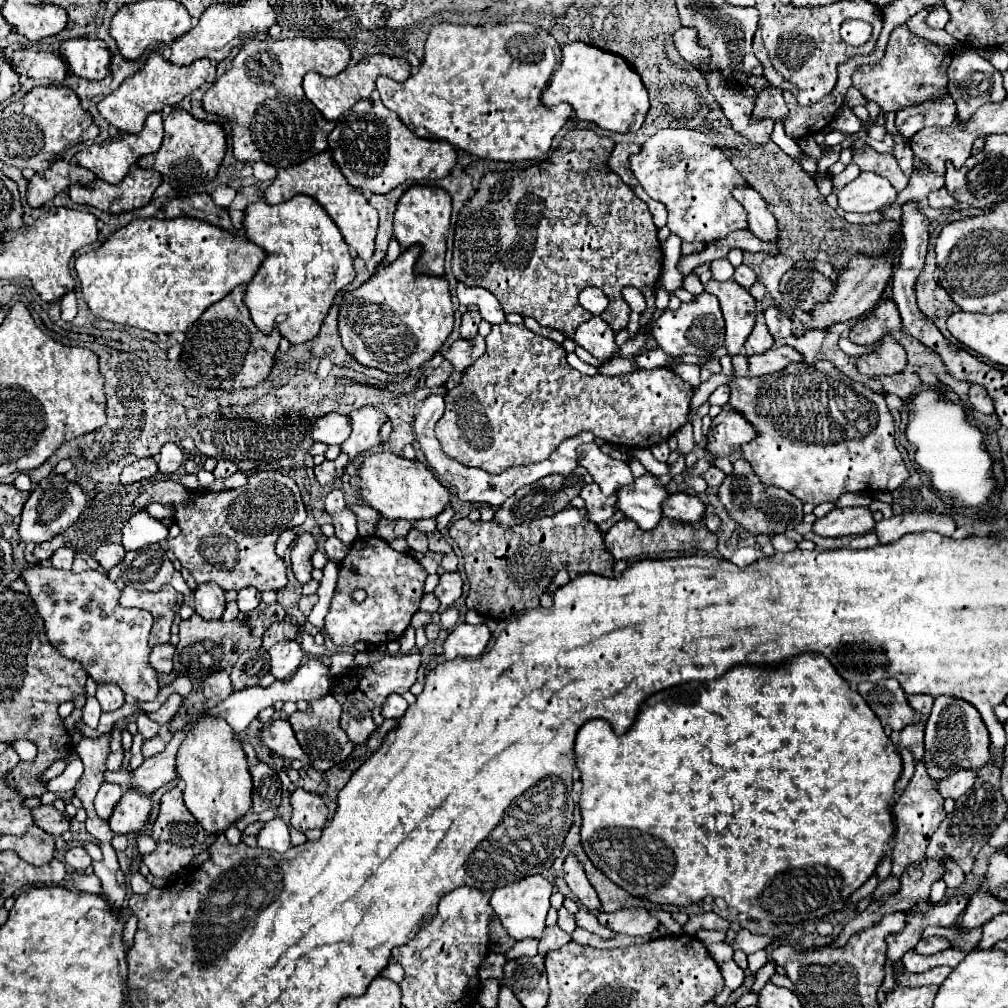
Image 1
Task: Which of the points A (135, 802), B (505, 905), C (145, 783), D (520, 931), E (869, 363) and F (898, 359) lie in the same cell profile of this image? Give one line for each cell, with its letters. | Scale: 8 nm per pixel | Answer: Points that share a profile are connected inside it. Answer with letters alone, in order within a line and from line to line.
A
B D
C
E F

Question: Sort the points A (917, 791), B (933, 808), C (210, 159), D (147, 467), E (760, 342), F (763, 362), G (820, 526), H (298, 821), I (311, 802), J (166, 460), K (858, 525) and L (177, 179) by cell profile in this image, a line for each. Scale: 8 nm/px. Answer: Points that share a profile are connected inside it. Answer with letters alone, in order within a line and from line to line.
A B
C L
D
E
F
G K
H I
J

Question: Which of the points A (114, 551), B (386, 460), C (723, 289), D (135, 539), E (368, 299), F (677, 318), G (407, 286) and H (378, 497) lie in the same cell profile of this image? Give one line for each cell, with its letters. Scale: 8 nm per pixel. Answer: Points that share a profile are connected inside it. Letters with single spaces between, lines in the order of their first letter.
A
B H
C
D
E G
F

